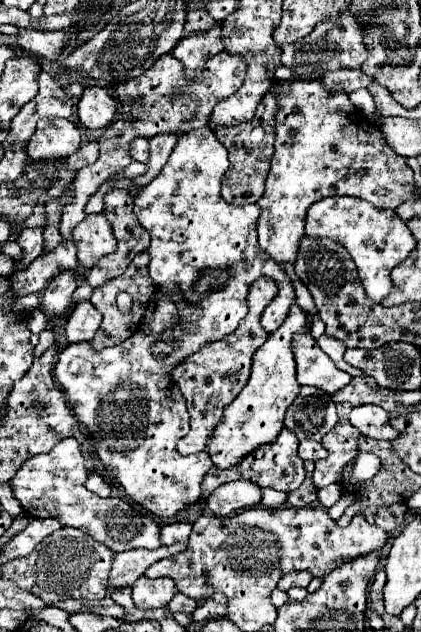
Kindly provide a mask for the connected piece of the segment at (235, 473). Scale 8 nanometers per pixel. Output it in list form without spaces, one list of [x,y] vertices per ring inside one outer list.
[[[283,429],[277,437],[277,441],[273,443],[267,443],[267,445],[261,445],[259,449],[255,449],[253,453],[245,455],[241,459],[241,463],[229,467],[229,469],[217,469],[217,467],[211,467],[209,473],[205,475],[203,483],[201,483],[201,493],[203,493],[203,499],[207,499],[219,485],[223,483],[229,483],[229,481],[237,481],[237,479],[247,479],[247,481],[253,481],[257,483],[259,487],[271,487],[271,489],[277,489],[277,491],[295,491],[303,479],[305,479],[305,469],[303,469],[303,459],[297,455],[297,443],[299,439],[295,437],[293,431],[289,429]]]

